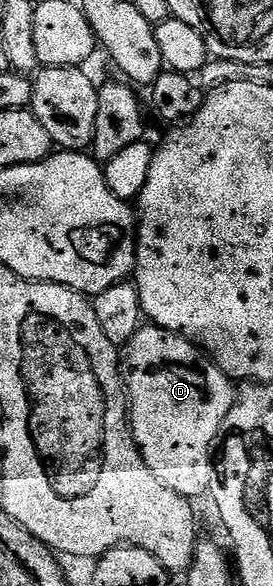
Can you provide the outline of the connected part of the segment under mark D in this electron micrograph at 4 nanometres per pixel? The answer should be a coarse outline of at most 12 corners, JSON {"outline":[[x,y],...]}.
{"outline":[[177,332],[125,345],[130,431],[168,490],[205,497],[235,381]]}

